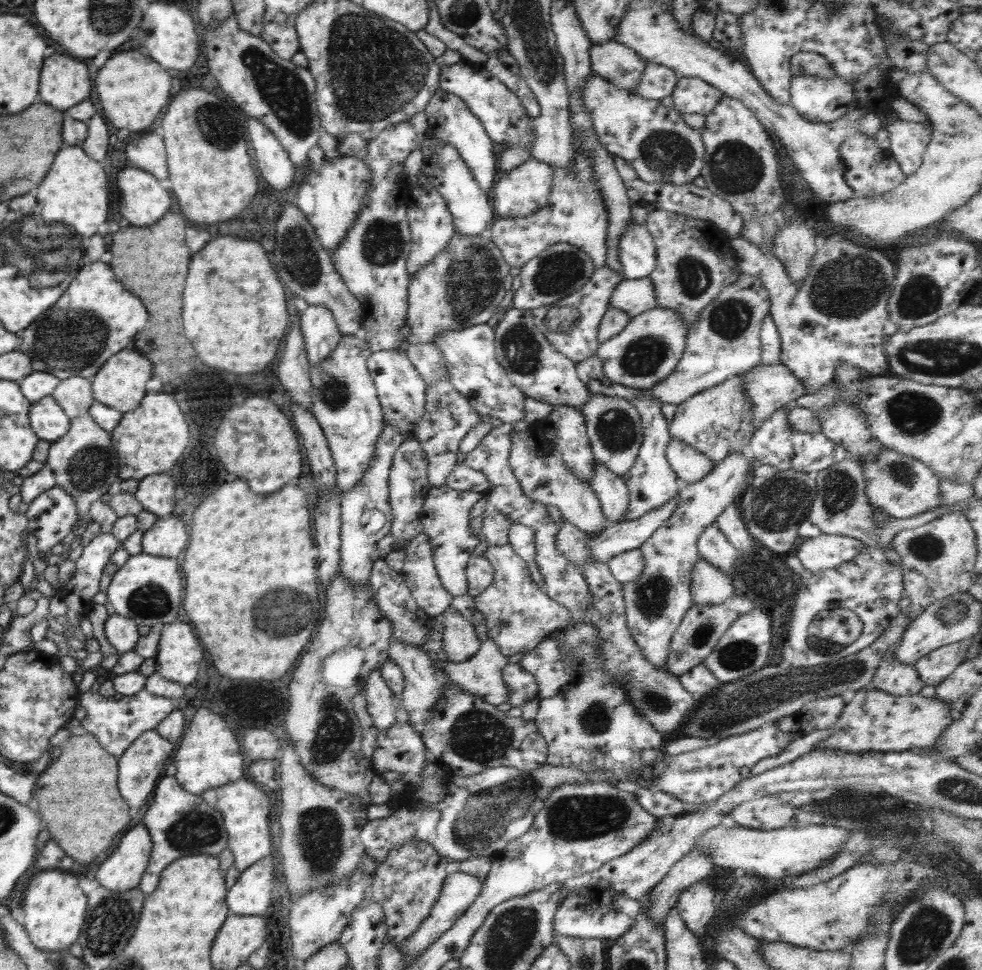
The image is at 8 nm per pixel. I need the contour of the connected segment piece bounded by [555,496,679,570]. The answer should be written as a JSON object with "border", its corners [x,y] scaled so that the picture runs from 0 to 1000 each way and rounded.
{"border":[[[691,511],[684,512],[683,516],[665,524],[661,529],[649,535],[621,540],[621,542],[618,542],[606,554],[602,554],[598,548],[593,548],[588,542],[573,535],[573,537],[567,539],[569,540],[569,545],[565,553],[566,565],[571,567],[571,570],[578,576],[578,579],[586,581],[592,588],[600,577],[618,580],[626,571],[651,566],[666,551],[666,547],[686,530],[690,516]]]}

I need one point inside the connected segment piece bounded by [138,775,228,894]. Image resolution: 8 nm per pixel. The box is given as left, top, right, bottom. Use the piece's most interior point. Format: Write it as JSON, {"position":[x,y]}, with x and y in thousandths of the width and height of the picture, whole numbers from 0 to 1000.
{"position":[183,848]}

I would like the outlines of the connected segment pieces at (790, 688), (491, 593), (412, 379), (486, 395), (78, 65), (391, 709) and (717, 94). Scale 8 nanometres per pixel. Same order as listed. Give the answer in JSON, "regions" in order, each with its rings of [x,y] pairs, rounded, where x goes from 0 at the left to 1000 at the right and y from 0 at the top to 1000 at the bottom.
{"regions":[[[[916,632],[906,640],[904,647],[902,647],[900,653],[892,658],[886,666],[876,669],[874,672],[864,675],[863,677],[845,681],[844,684],[828,688],[803,688],[800,690],[782,686],[781,688],[776,688],[775,690],[765,693],[762,697],[754,701],[733,704],[731,709],[727,709],[727,711],[721,713],[721,715],[717,715],[710,721],[705,738],[693,748],[695,757],[697,757],[698,760],[705,759],[705,761],[736,762],[740,759],[758,757],[763,753],[768,753],[781,746],[789,746],[794,740],[802,738],[803,736],[810,736],[826,722],[841,720],[846,715],[858,715],[862,711],[870,711],[870,713],[880,710],[884,711],[888,709],[888,700],[902,671],[915,662],[928,639],[929,637],[926,637],[924,633]]],[[[498,523],[492,532],[490,551],[497,559],[494,574],[499,578],[503,592],[499,604],[483,613],[483,625],[492,633],[493,645],[499,659],[506,662],[511,674],[516,677],[529,672],[538,672],[547,667],[563,651],[582,646],[581,633],[575,625],[560,616],[540,594],[538,582],[525,571],[518,560],[518,544],[525,543],[508,527]]],[[[411,358],[382,362],[377,365],[373,377],[375,377],[375,385],[379,389],[386,415],[391,425],[391,436],[401,440],[407,447],[421,446],[432,428],[435,399],[430,388],[415,370]]],[[[493,333],[466,340],[451,340],[443,348],[442,355],[448,361],[460,400],[475,410],[489,428],[519,437],[534,432],[536,408],[523,398],[507,375],[504,367],[504,337]]],[[[53,56],[45,62],[41,74],[41,101],[47,107],[65,115],[88,103],[92,95],[94,87],[88,66],[63,56]]],[[[386,691],[377,694],[369,715],[373,721],[374,733],[386,754],[397,751],[404,743],[403,729],[399,725],[400,713],[391,703]]],[[[691,78],[683,100],[685,112],[693,119],[719,119],[725,115],[736,98],[735,94],[714,80]]]]}

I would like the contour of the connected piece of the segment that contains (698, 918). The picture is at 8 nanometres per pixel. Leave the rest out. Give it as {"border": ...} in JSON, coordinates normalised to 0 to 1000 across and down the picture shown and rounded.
{"border":[[[717,905],[699,915],[691,923],[687,934],[692,946],[699,952],[698,956],[714,969],[730,940],[730,936],[726,933],[728,919],[720,906]]]}

